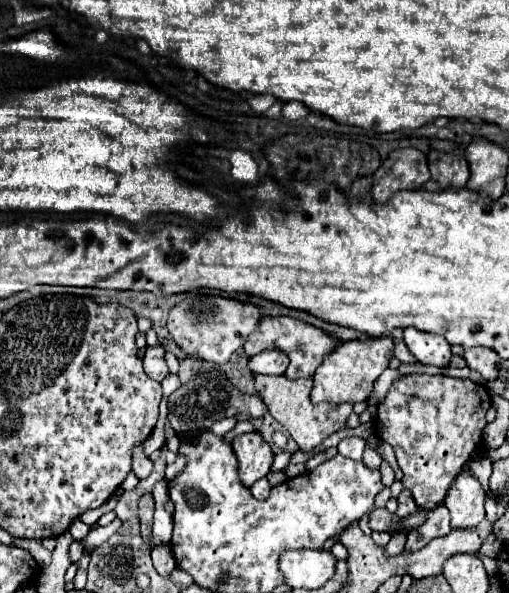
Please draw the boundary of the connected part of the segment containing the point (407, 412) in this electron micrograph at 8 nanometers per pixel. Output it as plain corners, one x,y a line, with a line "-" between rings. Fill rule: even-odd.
406,375
396,379
386,399
378,405
378,419
374,421
376,431
382,441
394,447
398,465
404,471
402,483
424,511
434,511
446,499
450,485
464,471
464,465
484,449
482,429
486,427
486,411
490,405
490,395
482,385
446,375

